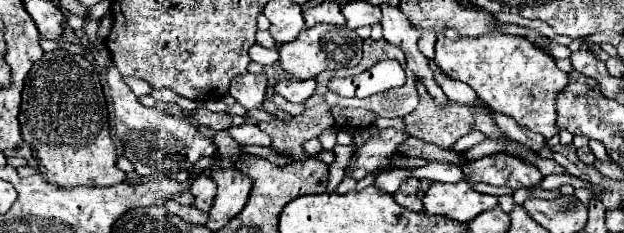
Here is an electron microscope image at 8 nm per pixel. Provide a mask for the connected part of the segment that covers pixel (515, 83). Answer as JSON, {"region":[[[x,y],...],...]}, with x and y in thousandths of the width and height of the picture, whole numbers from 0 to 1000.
{"region":[[[705,129],[699,155],[696,266],[718,335],[747,352],[785,472],[821,498],[833,541],[869,575],[875,601],[894,575],[888,429],[907,378],[910,318],[891,292],[885,240],[840,163],[801,137],[769,163],[734,163],[728,129]]]}

